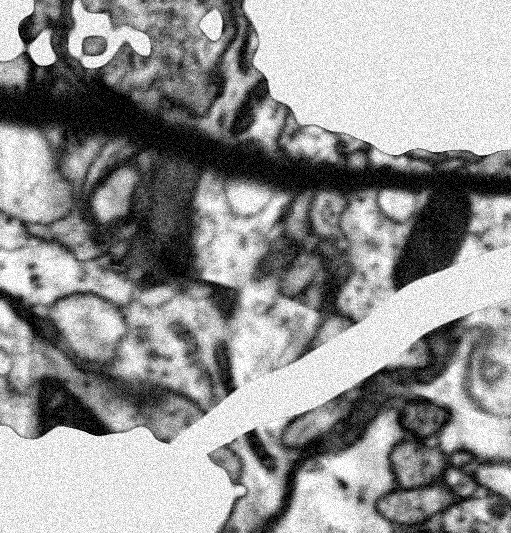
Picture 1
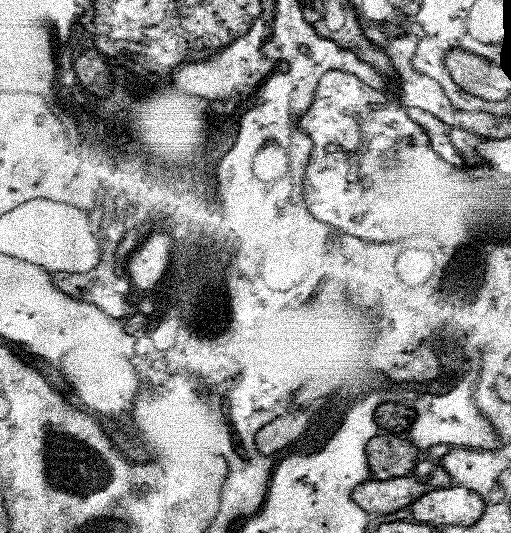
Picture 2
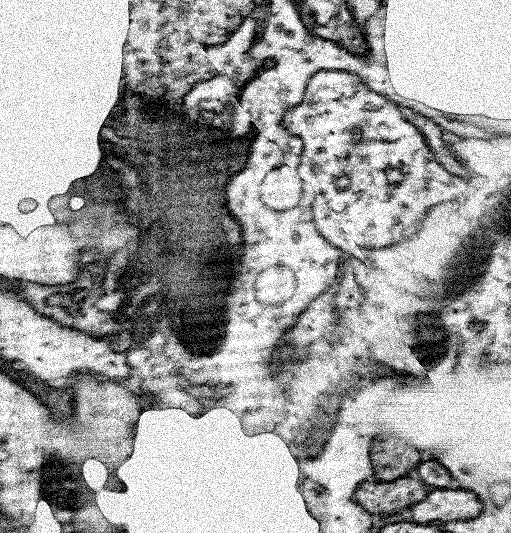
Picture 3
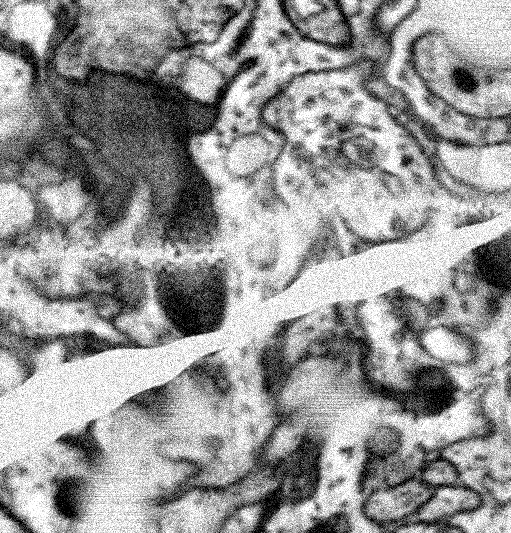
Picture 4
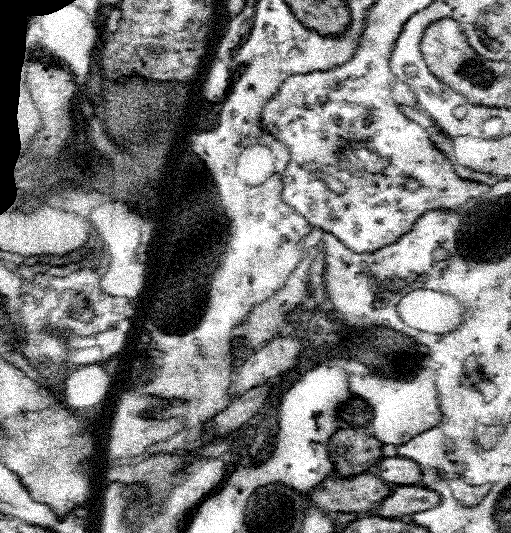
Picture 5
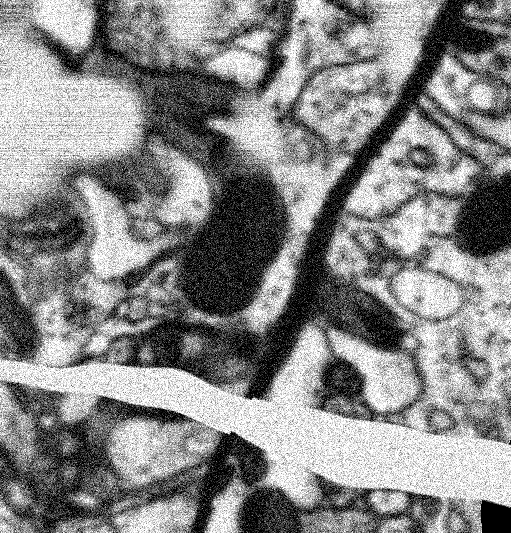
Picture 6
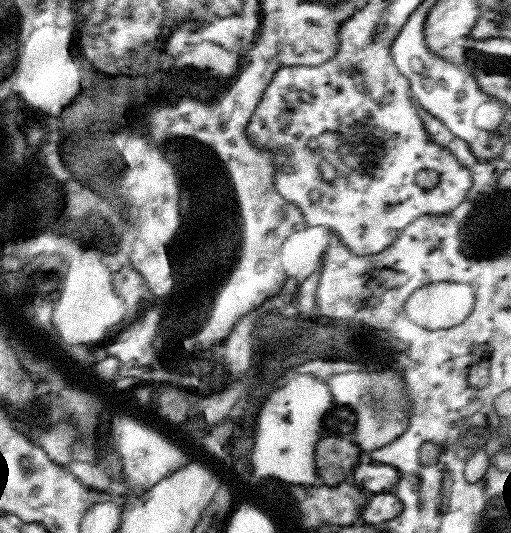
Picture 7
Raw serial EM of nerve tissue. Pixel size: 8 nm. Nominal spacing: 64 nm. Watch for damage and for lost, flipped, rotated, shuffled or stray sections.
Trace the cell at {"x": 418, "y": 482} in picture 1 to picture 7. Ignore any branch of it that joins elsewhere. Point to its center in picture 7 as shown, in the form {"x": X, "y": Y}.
{"x": 335, "y": 457}

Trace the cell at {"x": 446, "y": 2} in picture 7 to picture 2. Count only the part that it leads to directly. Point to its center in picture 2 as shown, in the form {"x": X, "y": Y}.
{"x": 475, "y": 76}

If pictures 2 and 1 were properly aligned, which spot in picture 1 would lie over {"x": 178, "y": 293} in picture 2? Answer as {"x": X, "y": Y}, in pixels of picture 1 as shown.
{"x": 142, "y": 228}

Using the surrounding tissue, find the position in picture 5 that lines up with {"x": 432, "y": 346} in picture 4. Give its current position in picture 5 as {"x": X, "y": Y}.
{"x": 407, "y": 311}

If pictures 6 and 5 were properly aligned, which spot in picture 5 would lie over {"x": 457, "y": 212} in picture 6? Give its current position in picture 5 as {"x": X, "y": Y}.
{"x": 456, "y": 230}

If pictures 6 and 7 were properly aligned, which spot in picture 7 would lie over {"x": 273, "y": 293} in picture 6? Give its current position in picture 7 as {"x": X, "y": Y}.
{"x": 224, "y": 313}

